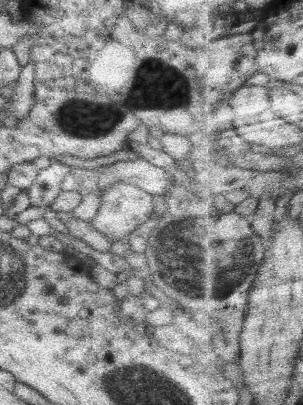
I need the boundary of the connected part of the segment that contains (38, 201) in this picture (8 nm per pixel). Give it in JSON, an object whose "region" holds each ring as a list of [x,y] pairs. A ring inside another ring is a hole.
{"region":[[[53,159],[49,167],[41,169],[34,183],[27,189],[31,205],[50,207],[62,191],[61,182],[69,172],[72,172],[72,169],[57,159]]]}

